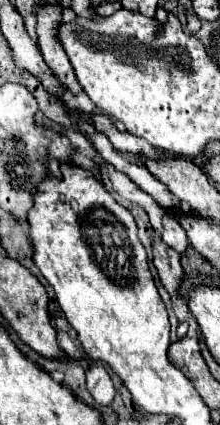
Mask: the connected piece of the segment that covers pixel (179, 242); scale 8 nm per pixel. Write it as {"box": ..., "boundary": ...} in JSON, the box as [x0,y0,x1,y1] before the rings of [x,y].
{"box":[163,213,187,253],"boundary":[[[165,213],[163,215],[163,241],[173,247],[177,253],[185,253],[187,249],[187,235],[185,229],[177,223],[177,219],[173,219],[173,215]]]}

